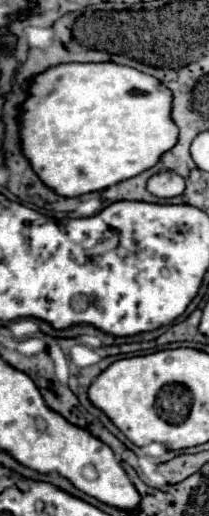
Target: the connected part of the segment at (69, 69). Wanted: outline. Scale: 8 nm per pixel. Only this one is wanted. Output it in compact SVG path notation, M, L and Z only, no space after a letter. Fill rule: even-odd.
M61 63L61 65L55 65L55 67L49 67L47 71L35 75L31 81L29 81L29 87L27 87L27 99L25 103L19 107L19 115L17 115L17 121L19 121L19 137L21 137L21 149L23 149L23 155L25 159L31 163L33 171L37 173L37 177L49 187L53 189L57 195L61 197L79 197L83 193L91 193L91 191L103 191L119 181L125 181L125 179L131 179L139 173L143 173L145 169L153 167L155 161L159 161L159 157L171 149L171 145L175 145L177 141L177 129L175 129L175 123L171 121L171 91L161 85L155 77L149 77L145 73L139 73L137 69L127 69L123 65L111 65L111 63Z

